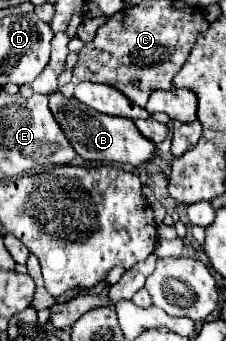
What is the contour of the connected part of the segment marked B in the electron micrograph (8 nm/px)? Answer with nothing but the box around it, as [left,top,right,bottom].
[50,91,156,165]

